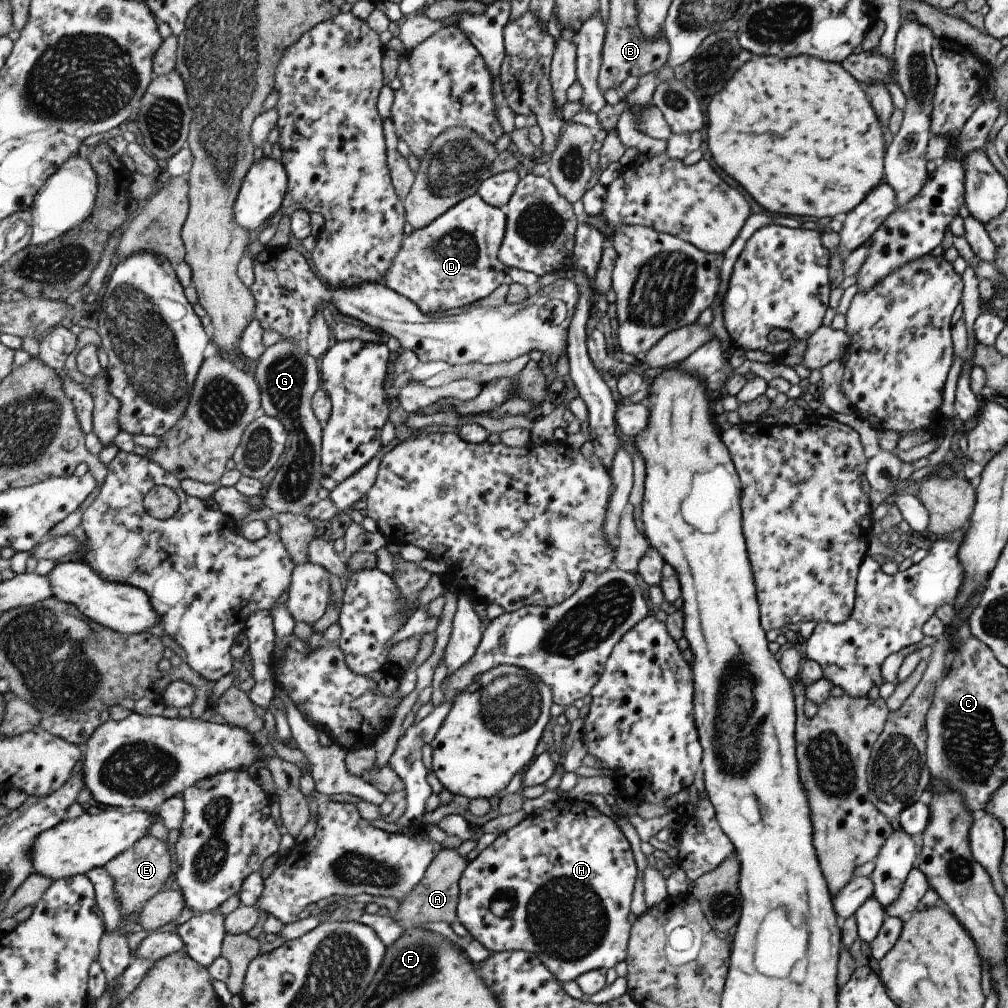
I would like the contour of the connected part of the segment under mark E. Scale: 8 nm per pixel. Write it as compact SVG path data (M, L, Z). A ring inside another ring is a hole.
M145 835L139 839L133 847L128 848L121 855L116 856L105 868L109 874L115 879L116 891L122 900L123 907L123 923L127 928L137 928L137 918L143 907L158 895L163 886L167 884L171 870L173 870L173 860L169 854L167 843L155 836Z

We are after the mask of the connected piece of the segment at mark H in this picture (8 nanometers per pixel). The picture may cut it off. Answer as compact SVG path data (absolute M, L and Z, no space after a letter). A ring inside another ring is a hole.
M560 798L550 809L543 810L542 813L526 814L522 821L519 821L513 828L498 835L498 839L488 846L485 850L480 851L478 856L468 863L460 878L460 895L458 902L458 918L468 930L472 938L478 940L483 946L492 953L503 951L529 951L539 955L541 960L551 969L551 972L563 982L577 980L579 975L583 975L593 969L614 967L617 962L625 958L625 944L629 938L629 900L631 900L631 890L635 882L637 870L635 862L631 856L631 848L617 828L617 824L603 816L601 811L593 810L589 802L585 800L566 800ZM505 900L507 902L507 914L499 916L493 912L493 902Z

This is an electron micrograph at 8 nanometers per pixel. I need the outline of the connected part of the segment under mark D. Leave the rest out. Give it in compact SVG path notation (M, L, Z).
M479 193L468 196L431 224L404 236L393 266L384 274L383 284L410 298L426 315L468 307L493 294L509 278L511 269L499 258L507 225L506 209L489 204Z

